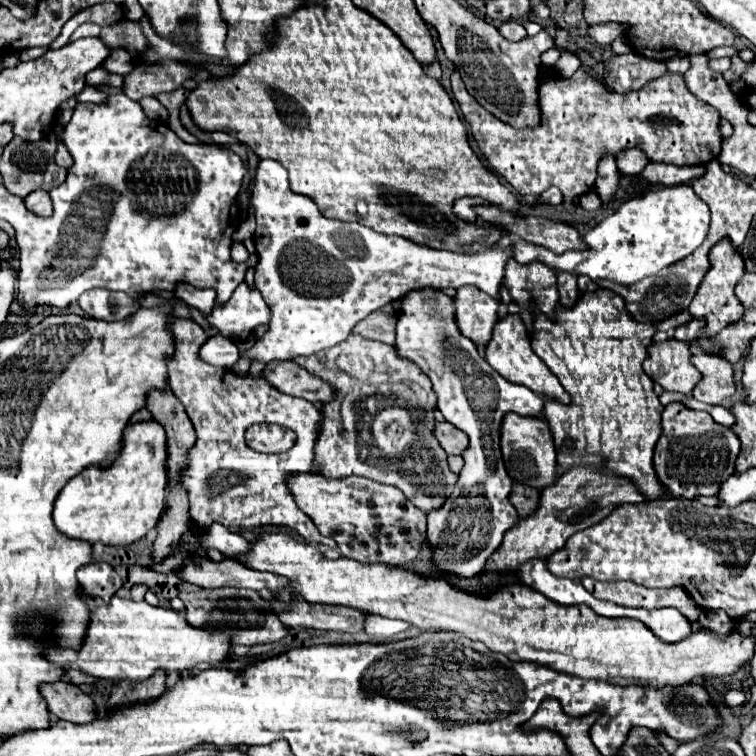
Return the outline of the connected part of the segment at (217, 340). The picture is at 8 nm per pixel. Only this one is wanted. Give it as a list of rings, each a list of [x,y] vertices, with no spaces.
[[[211,336],[207,338],[205,344],[199,348],[199,358],[209,364],[209,366],[219,366],[219,368],[231,368],[239,360],[239,348],[235,346],[233,340],[225,336]]]

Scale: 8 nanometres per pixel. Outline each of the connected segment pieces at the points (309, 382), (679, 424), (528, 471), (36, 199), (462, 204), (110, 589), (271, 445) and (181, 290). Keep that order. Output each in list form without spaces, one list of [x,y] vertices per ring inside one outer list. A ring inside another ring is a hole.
[[[291,360],[269,362],[263,368],[263,376],[279,392],[299,396],[299,398],[305,398],[309,402],[327,402],[327,400],[331,400],[331,394],[333,394],[331,384],[309,374],[305,368],[297,366]]]
[[[669,402],[661,416],[663,434],[655,446],[653,464],[659,480],[671,496],[693,500],[695,496],[715,496],[719,484],[735,472],[739,438],[727,426],[717,424],[711,414],[691,410],[681,402]]]
[[[509,412],[501,424],[501,454],[505,460],[507,474],[513,482],[529,484],[533,488],[545,488],[557,480],[557,462],[555,462],[555,446],[549,426],[543,418],[535,416],[517,416]]]
[[[37,190],[37,192],[31,192],[27,198],[25,198],[25,206],[29,208],[29,212],[41,216],[41,218],[49,218],[53,214],[53,206],[51,206],[51,198],[49,198],[49,192],[45,190]]]
[[[461,198],[453,204],[453,212],[457,216],[461,216],[461,220],[465,220],[465,222],[475,222],[477,220],[477,214],[473,212],[475,204],[481,204],[479,198]]]
[[[91,562],[79,568],[79,586],[87,596],[97,596],[109,602],[123,582],[107,562]]]
[[[253,424],[247,430],[247,444],[257,452],[285,452],[295,444],[295,434],[277,424]]]
[[[187,284],[177,286],[175,294],[189,306],[198,309],[203,315],[211,312],[216,299],[215,290],[193,288]]]

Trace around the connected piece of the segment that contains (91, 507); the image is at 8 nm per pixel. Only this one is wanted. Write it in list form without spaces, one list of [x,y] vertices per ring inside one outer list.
[[[155,420],[127,426],[123,434],[121,450],[109,466],[105,468],[89,466],[83,472],[79,472],[75,478],[71,478],[67,486],[61,490],[53,508],[53,522],[57,530],[69,538],[85,540],[89,544],[101,542],[105,546],[129,546],[141,540],[151,528],[157,526],[165,510],[165,490],[167,490],[165,458],[167,458],[165,430]]]

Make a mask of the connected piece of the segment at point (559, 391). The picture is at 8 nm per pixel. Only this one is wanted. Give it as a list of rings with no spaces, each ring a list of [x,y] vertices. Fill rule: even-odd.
[[[507,314],[505,318],[499,318],[497,324],[493,326],[493,336],[489,340],[489,344],[485,346],[485,360],[497,370],[501,372],[501,376],[505,376],[511,382],[523,384],[529,390],[543,394],[547,398],[557,398],[561,402],[569,402],[569,394],[563,390],[561,382],[557,380],[557,376],[549,370],[549,366],[533,352],[531,342],[529,342],[529,334],[525,328],[525,322],[521,320],[519,314]]]

